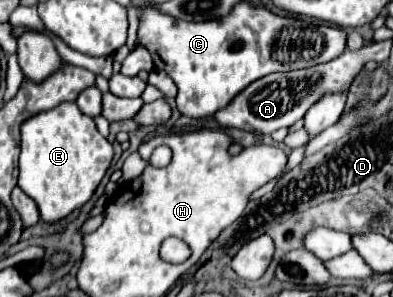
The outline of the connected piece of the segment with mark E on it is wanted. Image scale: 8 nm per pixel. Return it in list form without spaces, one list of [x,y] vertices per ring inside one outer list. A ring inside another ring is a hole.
[[[64,102],[44,114],[34,114],[20,126],[22,154],[18,186],[36,200],[40,218],[56,222],[90,200],[112,162],[112,144],[96,130],[90,116],[82,114],[76,102]]]

